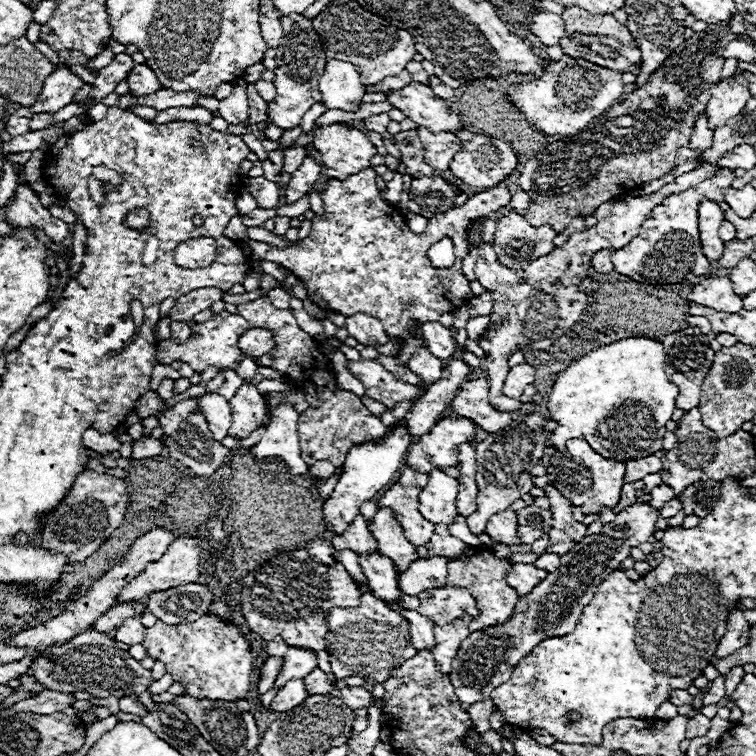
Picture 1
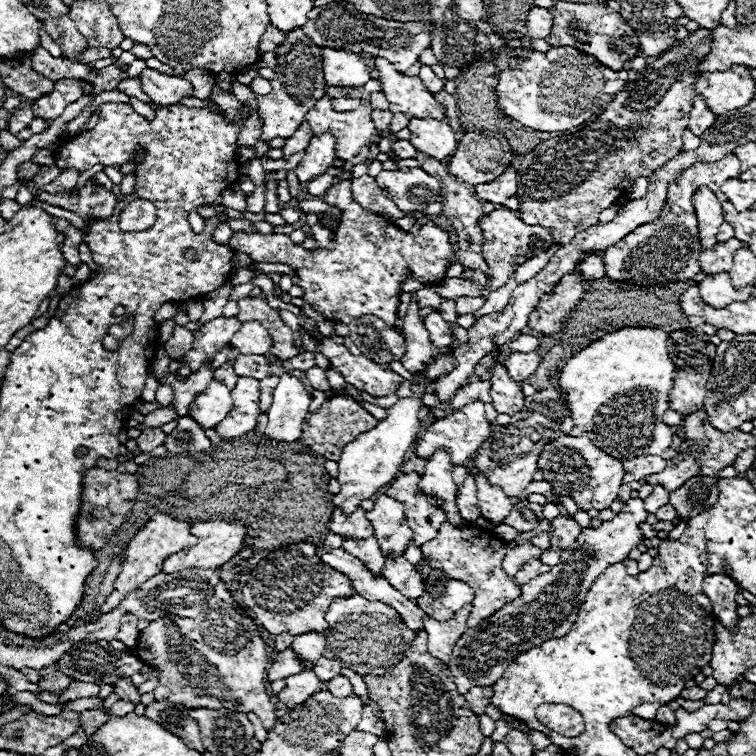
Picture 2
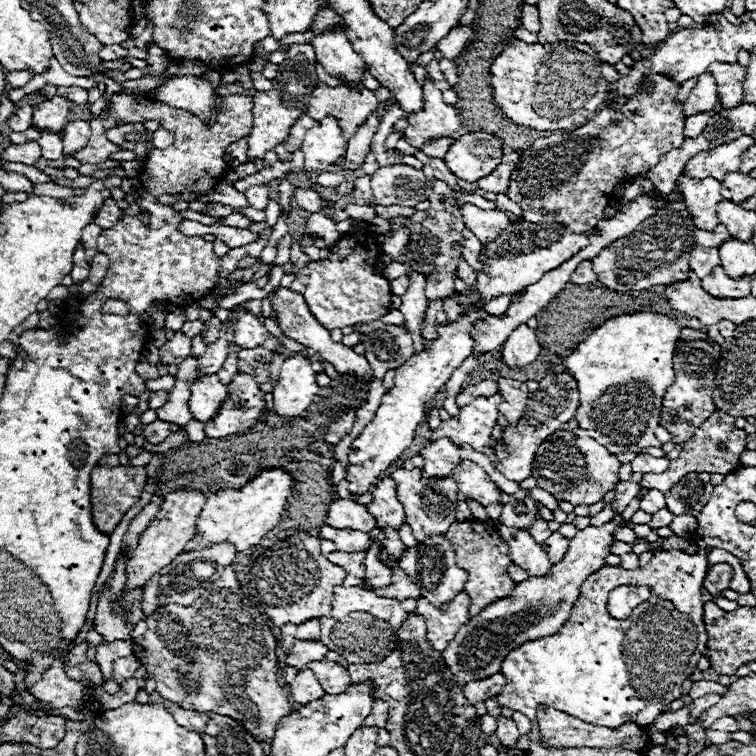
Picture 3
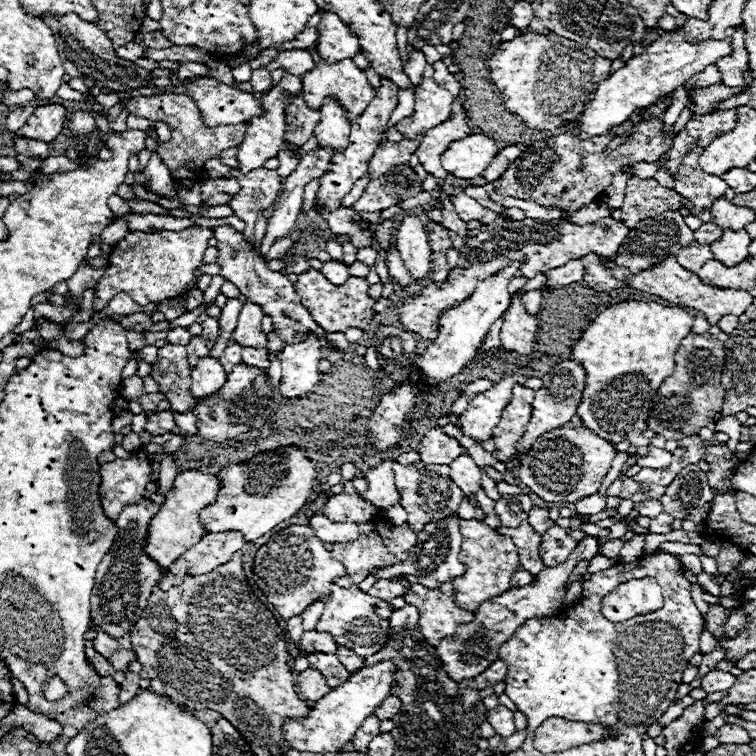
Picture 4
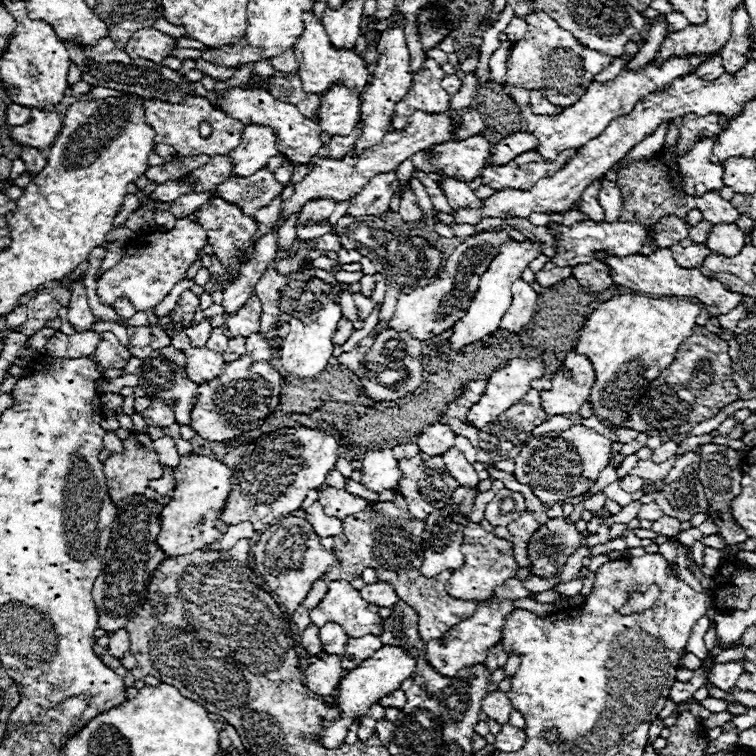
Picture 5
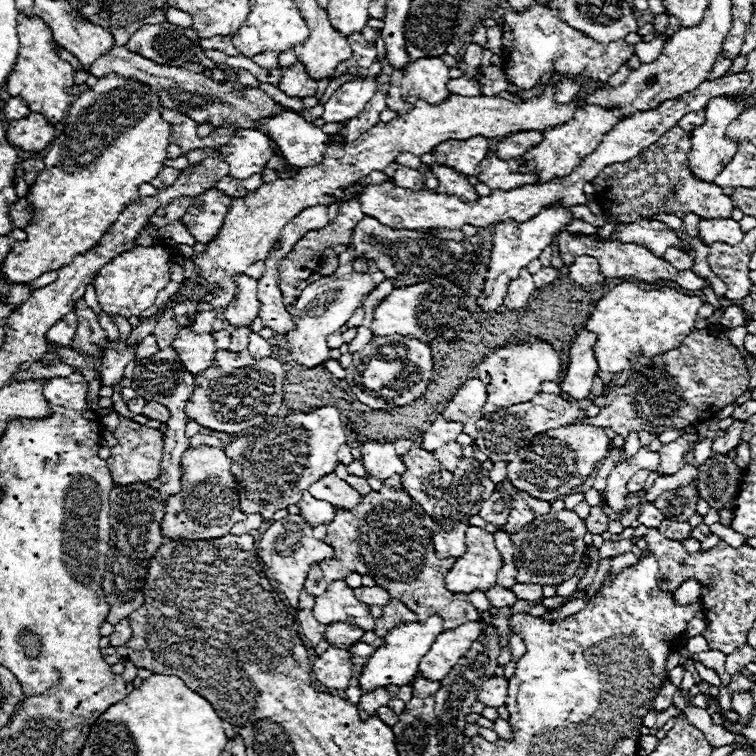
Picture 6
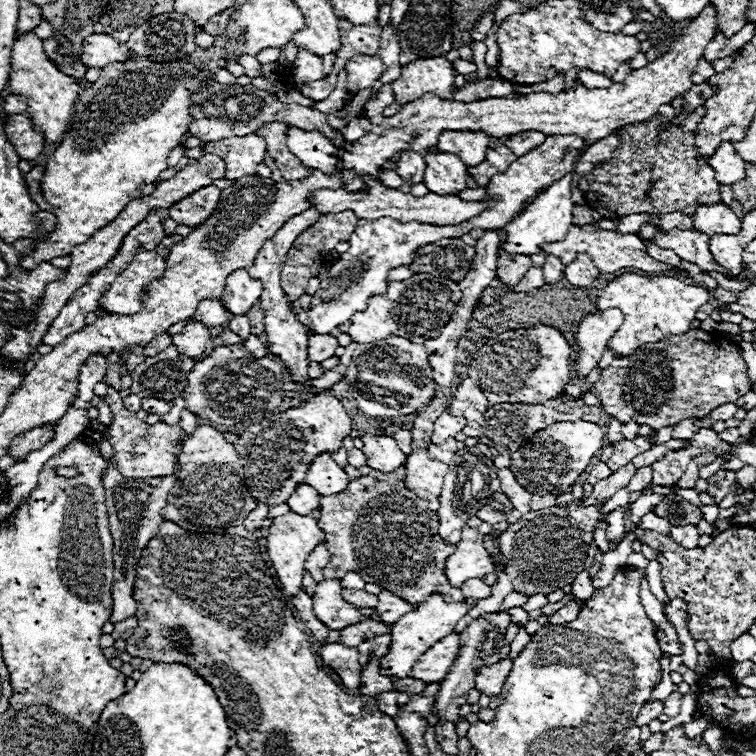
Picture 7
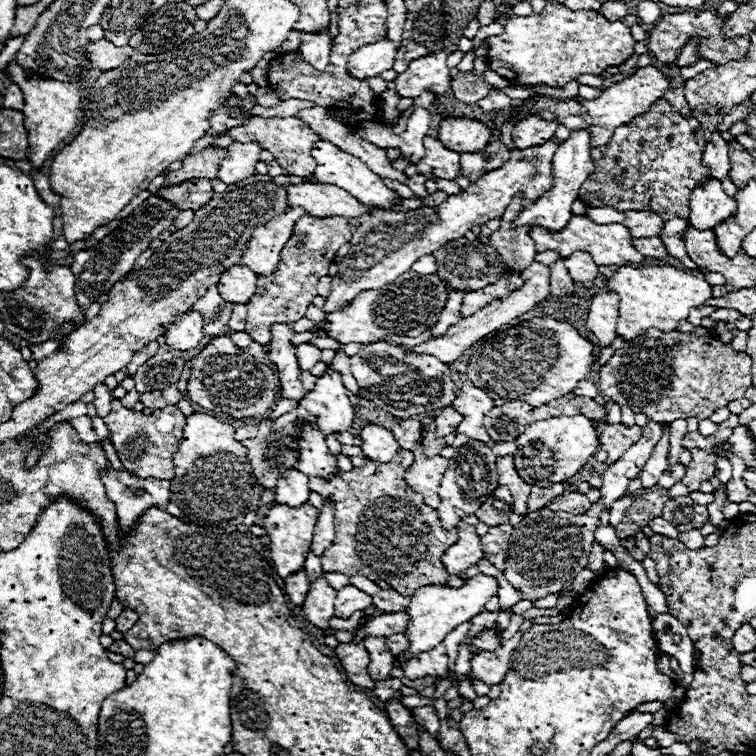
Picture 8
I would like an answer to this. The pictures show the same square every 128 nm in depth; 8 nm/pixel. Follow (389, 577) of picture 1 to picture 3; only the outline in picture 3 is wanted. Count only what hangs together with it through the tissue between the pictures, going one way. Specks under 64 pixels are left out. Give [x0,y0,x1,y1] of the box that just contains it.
[320,524,372,552]

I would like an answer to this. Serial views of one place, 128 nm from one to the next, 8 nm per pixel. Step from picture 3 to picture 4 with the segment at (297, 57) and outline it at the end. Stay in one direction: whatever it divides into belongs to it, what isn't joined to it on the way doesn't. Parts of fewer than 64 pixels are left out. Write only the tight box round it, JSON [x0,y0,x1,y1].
[238,72,302,172]

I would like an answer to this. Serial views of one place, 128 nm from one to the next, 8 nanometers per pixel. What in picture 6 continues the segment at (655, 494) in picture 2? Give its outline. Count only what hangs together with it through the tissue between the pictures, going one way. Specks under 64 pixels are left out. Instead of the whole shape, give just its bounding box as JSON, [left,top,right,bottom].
[638,504,664,528]

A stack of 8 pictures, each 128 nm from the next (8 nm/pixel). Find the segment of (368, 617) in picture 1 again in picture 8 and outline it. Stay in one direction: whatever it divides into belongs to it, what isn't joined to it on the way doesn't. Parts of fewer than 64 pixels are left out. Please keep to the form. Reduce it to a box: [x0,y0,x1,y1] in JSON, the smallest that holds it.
[302,578,336,628]

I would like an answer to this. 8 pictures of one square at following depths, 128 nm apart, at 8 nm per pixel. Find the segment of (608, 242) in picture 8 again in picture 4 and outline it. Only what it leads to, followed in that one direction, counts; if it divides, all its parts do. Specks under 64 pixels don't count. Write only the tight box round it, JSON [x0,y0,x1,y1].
[630,256,752,324]

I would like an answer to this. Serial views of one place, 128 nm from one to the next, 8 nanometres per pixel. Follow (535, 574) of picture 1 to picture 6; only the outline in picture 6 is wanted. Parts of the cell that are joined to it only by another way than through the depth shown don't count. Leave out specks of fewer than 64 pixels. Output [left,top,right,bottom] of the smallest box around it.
[502,480,534,534]

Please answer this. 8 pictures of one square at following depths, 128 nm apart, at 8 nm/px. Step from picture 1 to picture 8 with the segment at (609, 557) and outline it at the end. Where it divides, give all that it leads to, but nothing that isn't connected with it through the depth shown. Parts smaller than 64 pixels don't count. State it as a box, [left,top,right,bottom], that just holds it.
[404,644,448,680]

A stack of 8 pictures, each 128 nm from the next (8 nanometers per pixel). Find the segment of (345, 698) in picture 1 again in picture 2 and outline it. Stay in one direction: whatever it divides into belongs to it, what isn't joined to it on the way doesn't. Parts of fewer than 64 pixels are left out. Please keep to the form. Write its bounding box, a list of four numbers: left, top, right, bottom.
[324,676,352,698]

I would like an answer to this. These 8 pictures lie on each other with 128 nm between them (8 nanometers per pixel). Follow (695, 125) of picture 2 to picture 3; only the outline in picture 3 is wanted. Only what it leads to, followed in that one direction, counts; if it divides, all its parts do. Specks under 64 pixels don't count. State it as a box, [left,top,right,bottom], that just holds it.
[684,72,716,116]

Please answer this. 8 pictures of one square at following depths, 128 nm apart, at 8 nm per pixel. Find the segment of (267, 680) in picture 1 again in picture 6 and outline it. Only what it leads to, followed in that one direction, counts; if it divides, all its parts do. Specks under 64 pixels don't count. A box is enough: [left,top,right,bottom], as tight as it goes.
[324,622,364,650]

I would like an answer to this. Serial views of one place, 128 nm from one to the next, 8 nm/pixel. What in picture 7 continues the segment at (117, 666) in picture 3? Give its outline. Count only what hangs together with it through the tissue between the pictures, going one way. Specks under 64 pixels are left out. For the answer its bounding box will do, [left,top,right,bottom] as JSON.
[110,616,138,640]

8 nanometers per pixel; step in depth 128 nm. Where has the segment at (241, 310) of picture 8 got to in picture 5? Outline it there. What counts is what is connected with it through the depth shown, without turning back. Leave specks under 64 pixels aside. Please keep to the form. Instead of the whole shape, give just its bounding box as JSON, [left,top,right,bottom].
[224,336,246,362]

